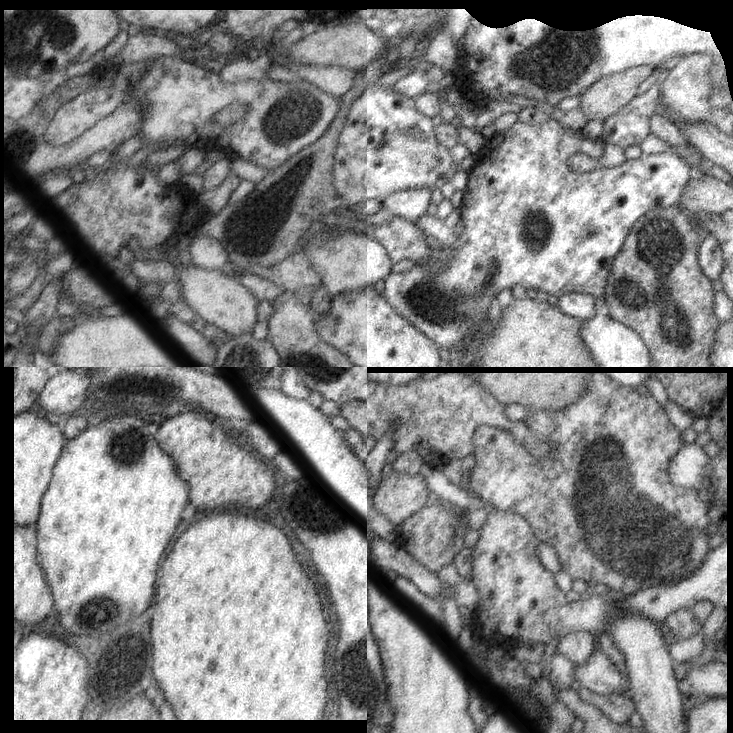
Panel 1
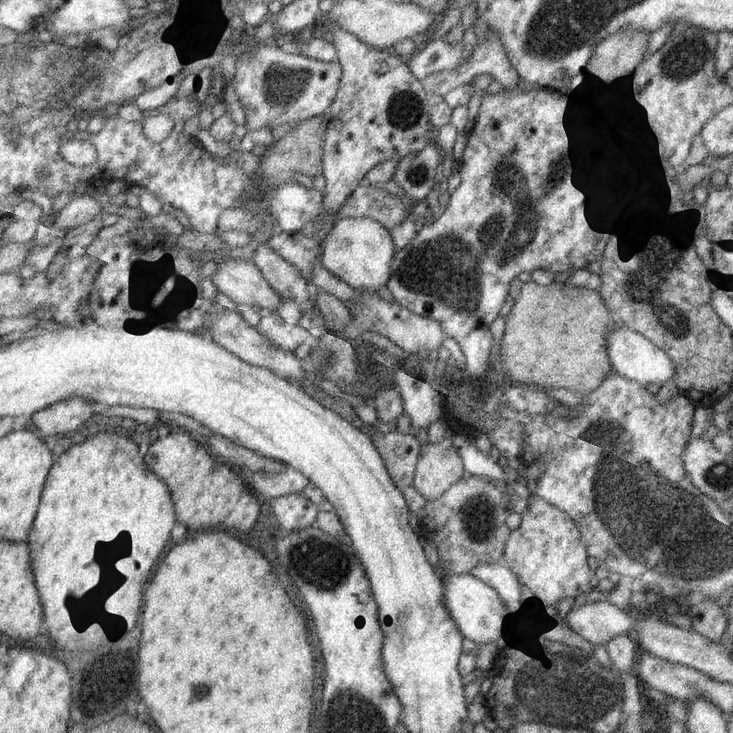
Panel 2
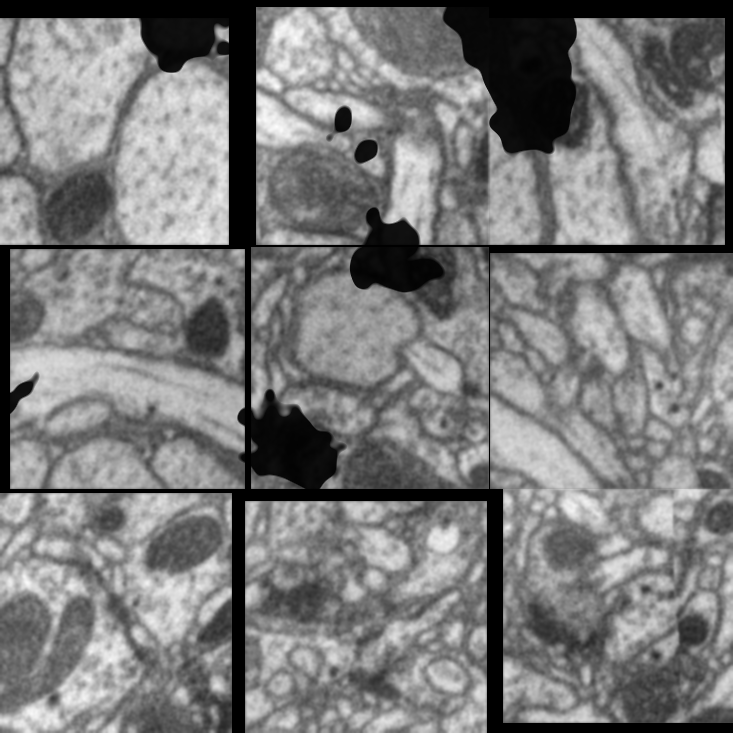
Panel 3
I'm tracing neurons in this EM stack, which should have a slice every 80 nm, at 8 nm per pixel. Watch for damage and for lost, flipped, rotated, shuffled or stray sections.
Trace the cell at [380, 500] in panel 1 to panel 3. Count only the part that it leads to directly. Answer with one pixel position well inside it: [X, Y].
[674, 479]

